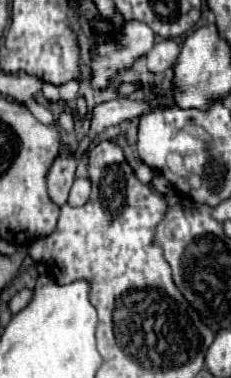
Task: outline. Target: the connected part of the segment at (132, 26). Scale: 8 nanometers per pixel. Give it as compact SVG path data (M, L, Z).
M138 20L126 22L118 42L106 42L94 48L92 86L106 88L120 70L130 68L140 56L148 54L152 46L154 32L148 24Z

